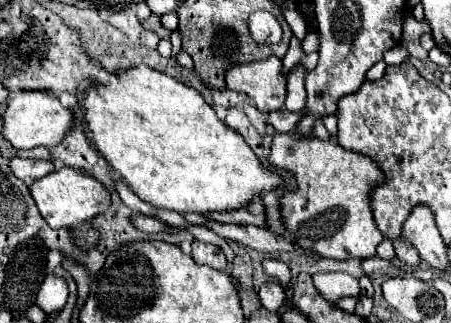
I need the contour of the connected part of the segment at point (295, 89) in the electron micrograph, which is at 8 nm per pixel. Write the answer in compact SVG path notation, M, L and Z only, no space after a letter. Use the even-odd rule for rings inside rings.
M295 66L293 72L289 74L289 84L287 84L287 100L285 100L285 108L289 112L301 112L305 108L305 100L307 100L307 92L303 86L305 80L305 70L301 66Z

